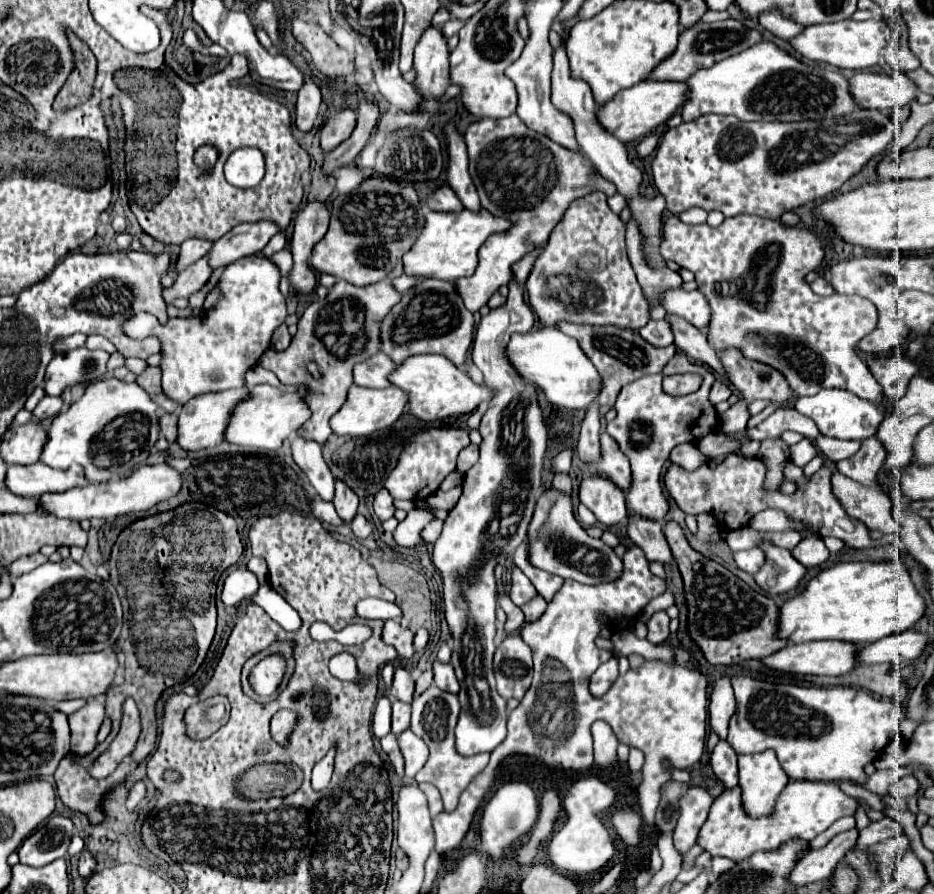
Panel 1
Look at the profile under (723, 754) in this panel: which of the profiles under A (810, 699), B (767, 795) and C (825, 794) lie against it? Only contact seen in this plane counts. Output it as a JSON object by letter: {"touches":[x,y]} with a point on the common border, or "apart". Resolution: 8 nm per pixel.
{"A":{"touches":[732,747]},"B":{"touches":[738,770]},"C":{"touches":[731,787]}}

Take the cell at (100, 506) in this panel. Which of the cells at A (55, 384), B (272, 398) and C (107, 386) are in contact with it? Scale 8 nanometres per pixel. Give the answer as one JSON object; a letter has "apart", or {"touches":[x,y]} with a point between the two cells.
{"A":"apart","B":"apart","C":{"touches":[117,476]}}

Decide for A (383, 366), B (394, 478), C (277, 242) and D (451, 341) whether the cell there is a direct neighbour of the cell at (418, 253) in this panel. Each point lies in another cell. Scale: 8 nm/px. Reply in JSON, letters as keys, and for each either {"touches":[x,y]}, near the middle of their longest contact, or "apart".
{"A":"apart","B":"apart","C":"apart","D":{"touches":[436,278]}}

